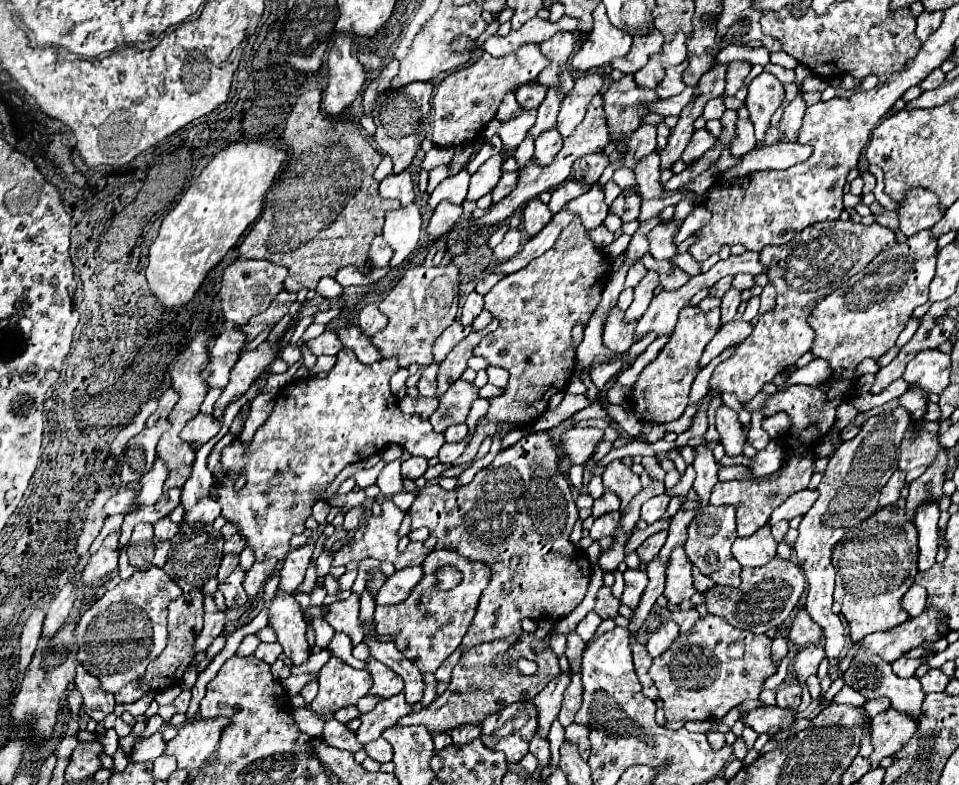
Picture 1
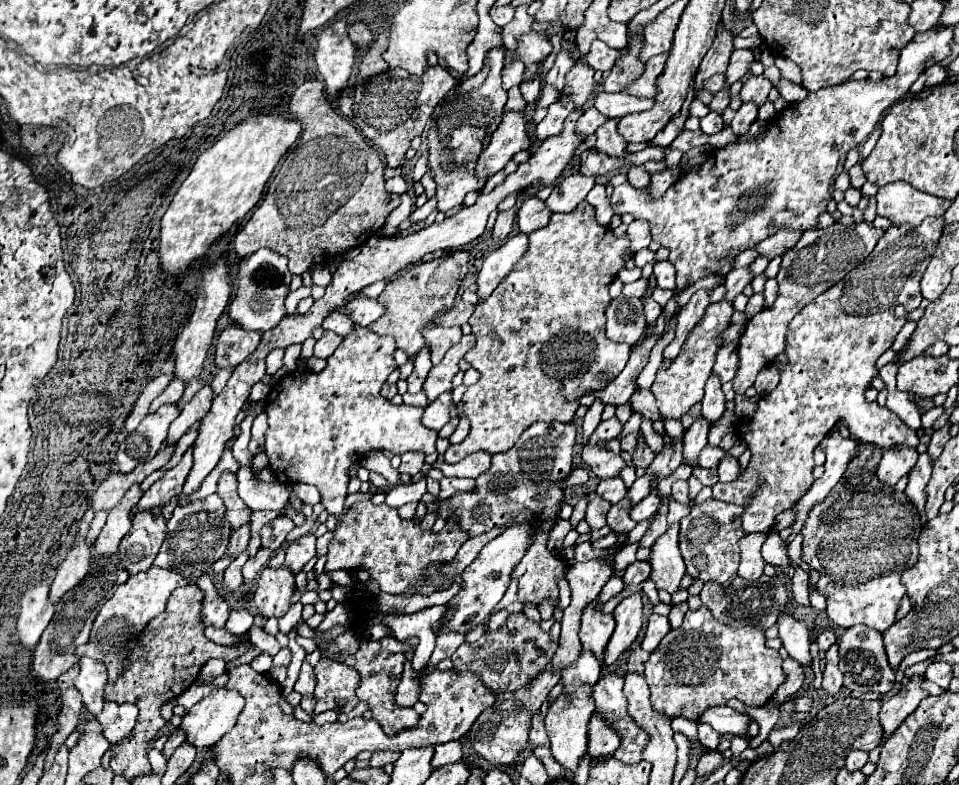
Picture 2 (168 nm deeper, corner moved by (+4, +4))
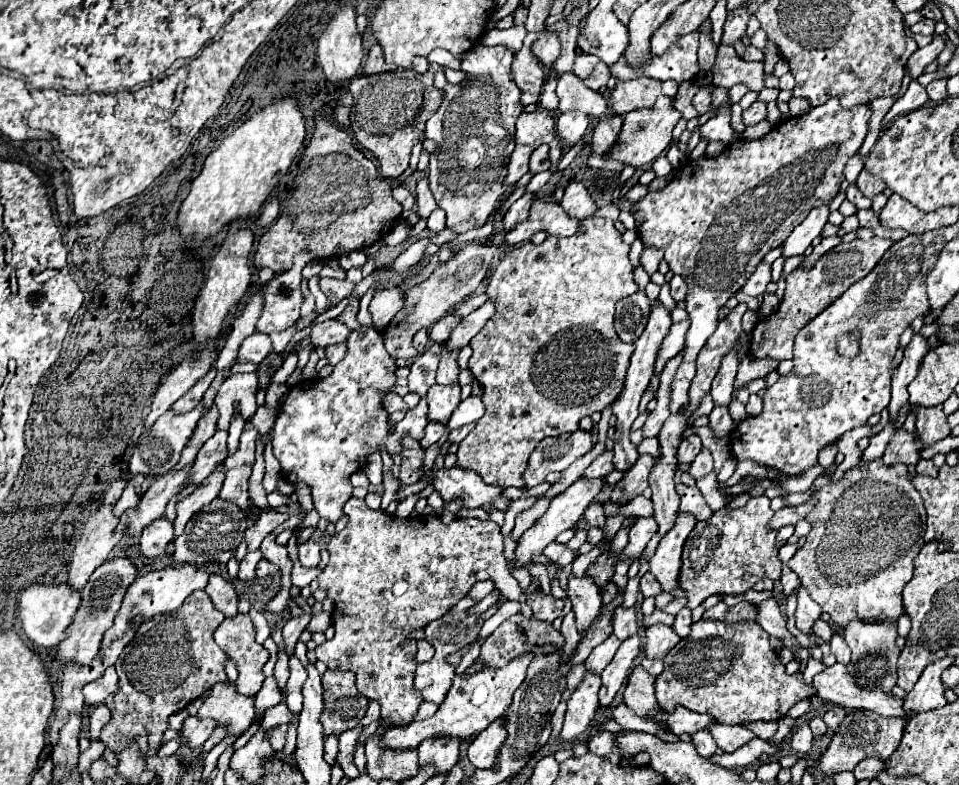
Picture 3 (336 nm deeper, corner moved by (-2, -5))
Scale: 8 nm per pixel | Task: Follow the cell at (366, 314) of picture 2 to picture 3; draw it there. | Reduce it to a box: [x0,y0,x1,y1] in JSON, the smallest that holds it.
[369,288,403,330]

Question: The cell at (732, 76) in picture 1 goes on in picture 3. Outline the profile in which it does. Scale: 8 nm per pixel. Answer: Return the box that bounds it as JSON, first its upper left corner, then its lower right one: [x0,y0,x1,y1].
[693,84,713,116]

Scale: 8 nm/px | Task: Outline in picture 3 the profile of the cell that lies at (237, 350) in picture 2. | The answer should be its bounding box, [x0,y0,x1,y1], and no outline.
[237,332,271,364]

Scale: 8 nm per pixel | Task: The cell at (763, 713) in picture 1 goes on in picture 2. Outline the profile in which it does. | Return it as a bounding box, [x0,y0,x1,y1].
[697,705,751,735]

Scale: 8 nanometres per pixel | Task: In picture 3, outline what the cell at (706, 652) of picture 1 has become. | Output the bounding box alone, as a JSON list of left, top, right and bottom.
[655,620,815,724]

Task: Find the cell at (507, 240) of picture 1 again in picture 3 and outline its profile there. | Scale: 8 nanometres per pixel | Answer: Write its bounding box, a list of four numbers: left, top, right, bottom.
[503,194,533,232]

